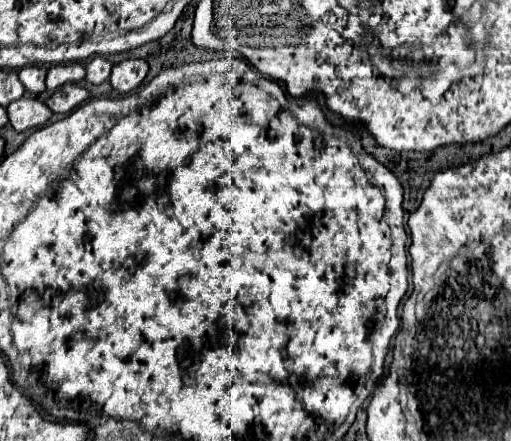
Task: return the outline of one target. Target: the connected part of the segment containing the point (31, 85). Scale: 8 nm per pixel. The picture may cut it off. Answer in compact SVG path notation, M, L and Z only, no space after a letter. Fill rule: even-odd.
M27 66L19 70L19 80L25 84L25 90L29 94L41 94L45 92L45 74L47 68L43 66Z

